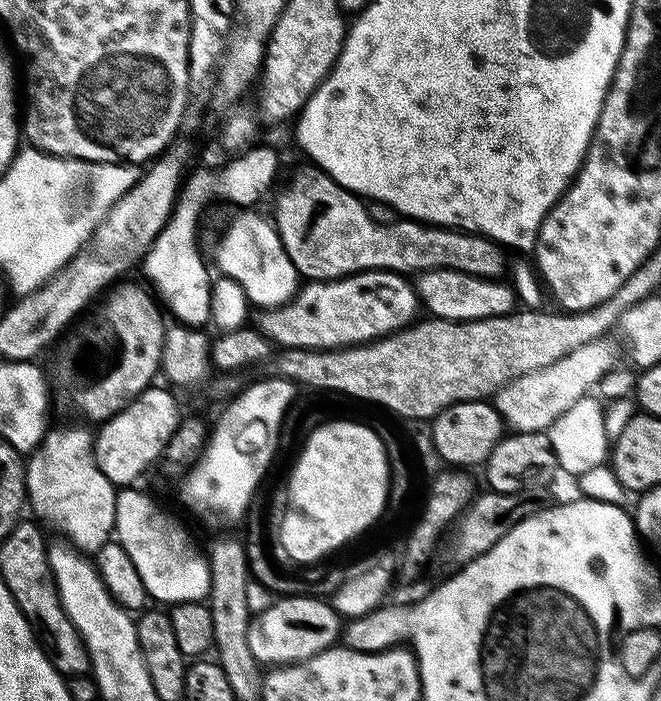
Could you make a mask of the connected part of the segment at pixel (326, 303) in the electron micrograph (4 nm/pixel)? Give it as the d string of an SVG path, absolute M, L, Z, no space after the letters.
M373 270L361 272L354 276L344 276L341 280L313 280L304 282L296 289L295 296L277 308L266 308L257 311L254 320L255 327L277 349L281 348L318 348L331 350L333 348L351 348L353 344L366 344L379 340L408 327L417 319L418 297L416 289L408 284L399 272Z

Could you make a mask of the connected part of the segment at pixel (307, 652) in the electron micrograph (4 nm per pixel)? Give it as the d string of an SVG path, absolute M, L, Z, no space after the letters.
M312 594L284 596L269 608L253 615L248 625L250 654L262 666L291 666L333 647L342 636L342 617L327 599L315 600Z

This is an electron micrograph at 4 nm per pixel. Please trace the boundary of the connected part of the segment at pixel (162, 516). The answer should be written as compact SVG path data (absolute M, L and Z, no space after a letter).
M121 487L116 494L114 506L114 540L115 543L130 554L130 562L138 569L138 578L142 578L142 586L146 586L148 594L161 605L171 606L182 602L207 601L210 590L210 570L208 557L198 545L192 541L192 536L155 500L144 492L139 492L139 487Z

